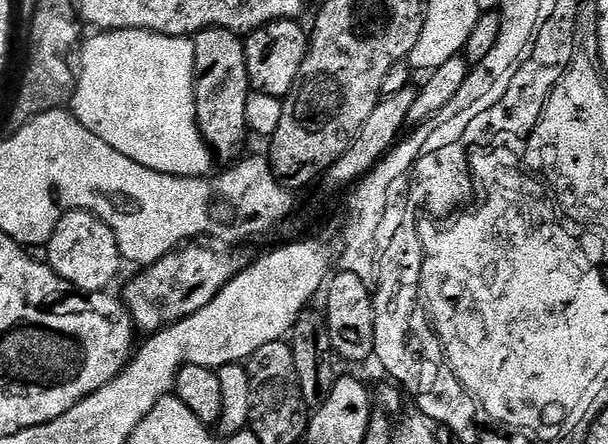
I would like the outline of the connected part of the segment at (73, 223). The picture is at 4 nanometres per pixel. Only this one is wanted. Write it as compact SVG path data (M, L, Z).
M89 210L65 212L54 228L54 236L50 236L50 240L46 243L47 250L46 262L51 266L52 271L58 276L62 276L62 280L66 280L72 286L73 291L84 294L98 294L107 291L108 285L119 276L120 266L122 267L118 240L114 236L114 232L97 214L91 214Z

